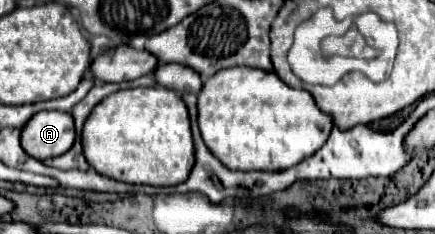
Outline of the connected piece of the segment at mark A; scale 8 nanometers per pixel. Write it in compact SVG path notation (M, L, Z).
M59 111L35 113L35 117L23 125L19 141L25 153L39 161L63 155L75 141L73 117L71 113Z

